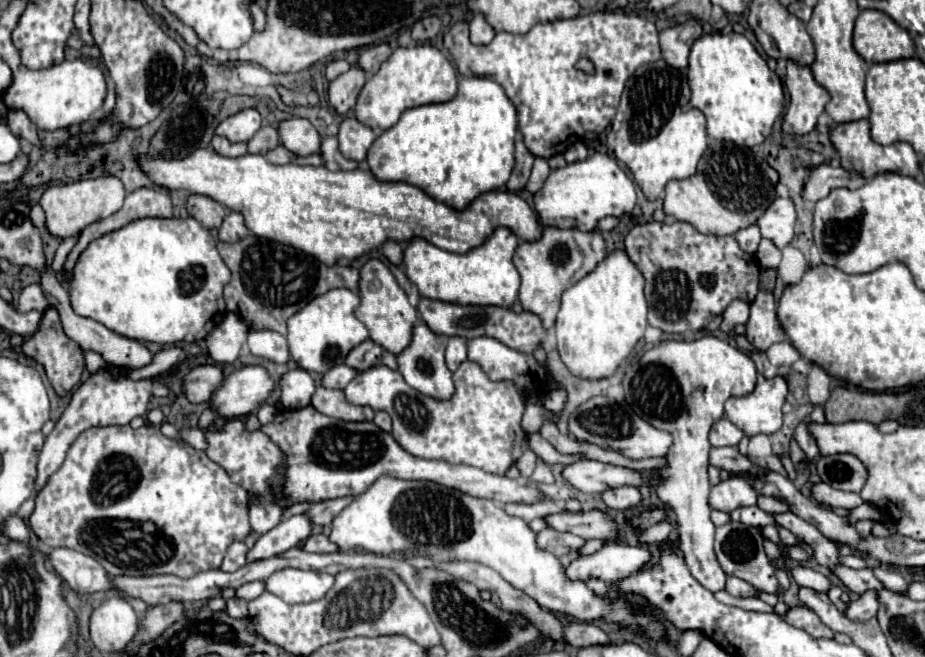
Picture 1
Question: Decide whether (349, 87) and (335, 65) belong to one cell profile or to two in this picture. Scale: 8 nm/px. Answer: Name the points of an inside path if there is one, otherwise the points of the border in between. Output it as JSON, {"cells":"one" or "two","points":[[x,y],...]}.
{"cells":"two","points":[[327,82],[335,80],[340,74],[347,72],[350,69],[351,62]]}

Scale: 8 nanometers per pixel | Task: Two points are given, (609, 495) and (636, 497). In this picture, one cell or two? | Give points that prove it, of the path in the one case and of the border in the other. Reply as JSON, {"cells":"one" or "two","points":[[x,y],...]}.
{"cells":"one","points":[[612,501]]}

